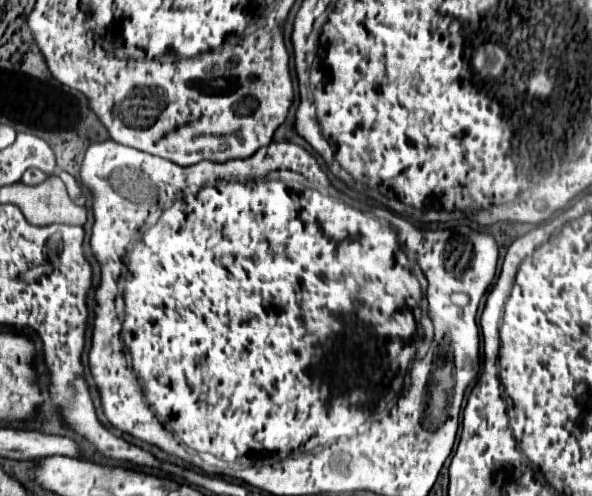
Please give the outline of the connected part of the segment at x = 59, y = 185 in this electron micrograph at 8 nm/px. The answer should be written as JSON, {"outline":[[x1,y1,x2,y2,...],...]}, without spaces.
{"outline":[[57,177,29,187,19,181,17,187,31,189,31,203,23,205,23,215,31,225,47,225,47,223,83,225,87,219,85,207,75,207,75,203,71,203,63,187,63,181]]}

